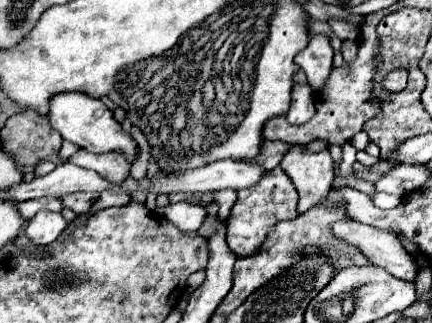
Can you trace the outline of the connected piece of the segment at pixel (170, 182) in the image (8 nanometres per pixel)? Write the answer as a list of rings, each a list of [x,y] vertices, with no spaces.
[[[225,159],[225,161],[215,161],[211,165],[205,165],[205,167],[199,167],[199,169],[191,169],[187,173],[181,173],[177,177],[159,177],[159,181],[143,181],[143,183],[135,183],[131,177],[125,181],[125,185],[121,187],[123,191],[131,193],[135,191],[137,187],[143,187],[145,191],[153,189],[155,193],[171,193],[171,191],[191,191],[191,193],[205,193],[205,191],[221,191],[221,189],[245,189],[245,187],[251,187],[255,183],[259,183],[259,179],[263,177],[263,167],[257,163],[257,161],[247,161],[247,163],[239,163],[239,161],[231,161],[231,159]]]

